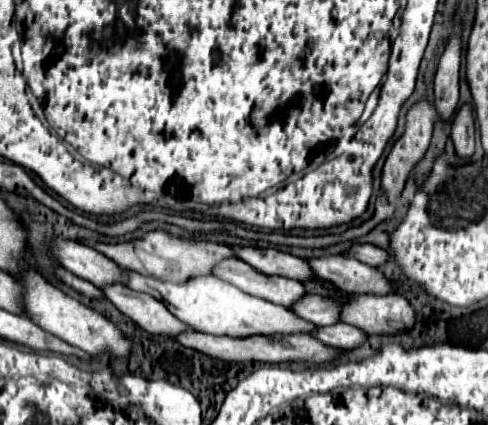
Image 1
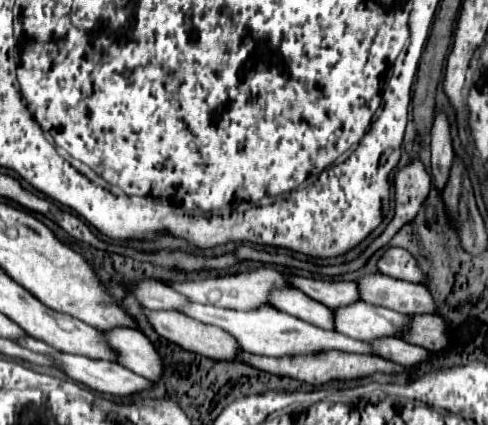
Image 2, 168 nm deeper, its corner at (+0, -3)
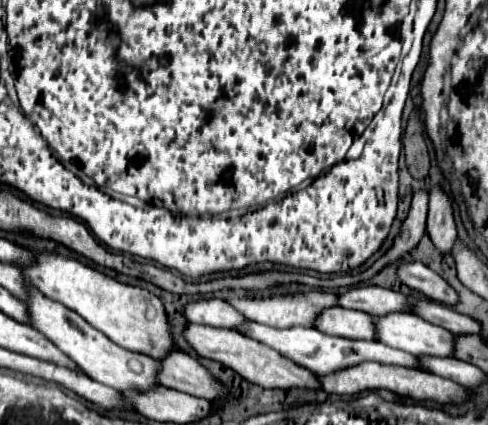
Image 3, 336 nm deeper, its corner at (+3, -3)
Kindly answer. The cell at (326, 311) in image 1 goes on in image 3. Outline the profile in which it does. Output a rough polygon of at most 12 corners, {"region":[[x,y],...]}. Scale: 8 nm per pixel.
{"region":[[417,314],[375,318],[379,340],[413,356],[453,356],[453,334]]}

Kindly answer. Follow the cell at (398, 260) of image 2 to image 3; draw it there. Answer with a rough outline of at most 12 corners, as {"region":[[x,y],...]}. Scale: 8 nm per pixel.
{"region":[[419,262],[399,266],[399,278],[435,302],[455,306],[459,294]]}

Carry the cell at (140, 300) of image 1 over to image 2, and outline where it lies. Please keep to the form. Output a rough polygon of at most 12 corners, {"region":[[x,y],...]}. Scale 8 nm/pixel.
{"region":[[142,310],[166,340],[214,360],[236,360],[238,344],[216,326],[176,310]]}

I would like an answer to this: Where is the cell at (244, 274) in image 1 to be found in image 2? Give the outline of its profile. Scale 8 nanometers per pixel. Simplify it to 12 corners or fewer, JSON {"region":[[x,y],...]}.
{"region":[[296,288],[270,290],[270,304],[324,330],[332,310]]}

